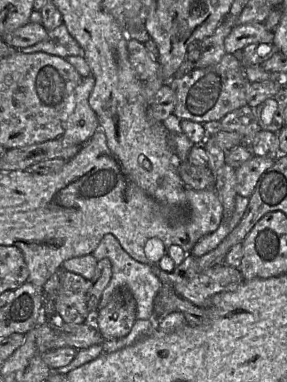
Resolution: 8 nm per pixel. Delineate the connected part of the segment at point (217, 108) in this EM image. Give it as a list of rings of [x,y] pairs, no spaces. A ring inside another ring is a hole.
[[[226,53],[218,63],[194,69],[169,82],[177,98],[173,114],[180,120],[191,120],[201,124],[221,121],[226,114],[247,105],[250,83],[243,62],[236,55]]]

